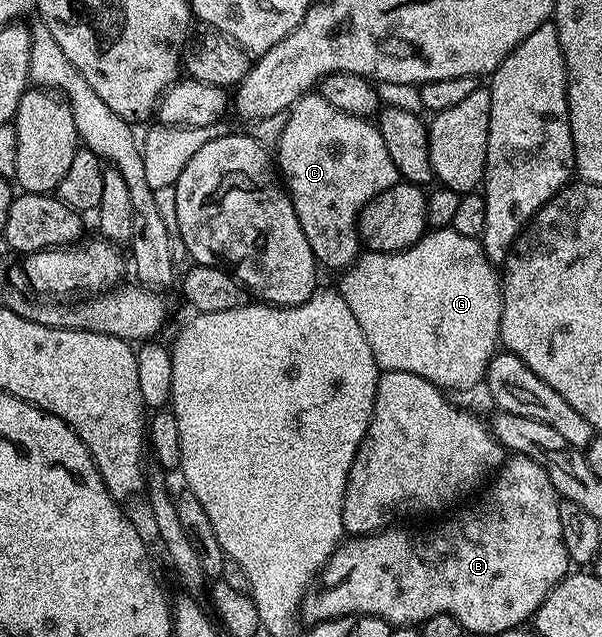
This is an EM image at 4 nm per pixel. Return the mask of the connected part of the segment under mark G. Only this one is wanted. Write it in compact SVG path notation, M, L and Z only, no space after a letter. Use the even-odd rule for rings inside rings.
M452 227L433 229L420 237L410 249L398 253L362 252L357 260L340 274L341 298L351 307L355 319L359 319L359 327L363 327L363 335L367 335L367 344L371 347L371 355L375 355L378 370L407 371L411 375L419 375L443 391L473 391L477 386L473 381L449 381L449 369L445 369L445 361L449 357L437 357L437 353L445 353L445 341L449 337L465 337L469 341L469 333L489 333L485 341L489 341L489 349L498 352L501 336L501 283L499 273L490 262L485 260L485 252L480 240L475 237L459 235ZM401 285L405 285L405 305L401 305ZM409 329L421 329L421 337L413 333L409 337Z

